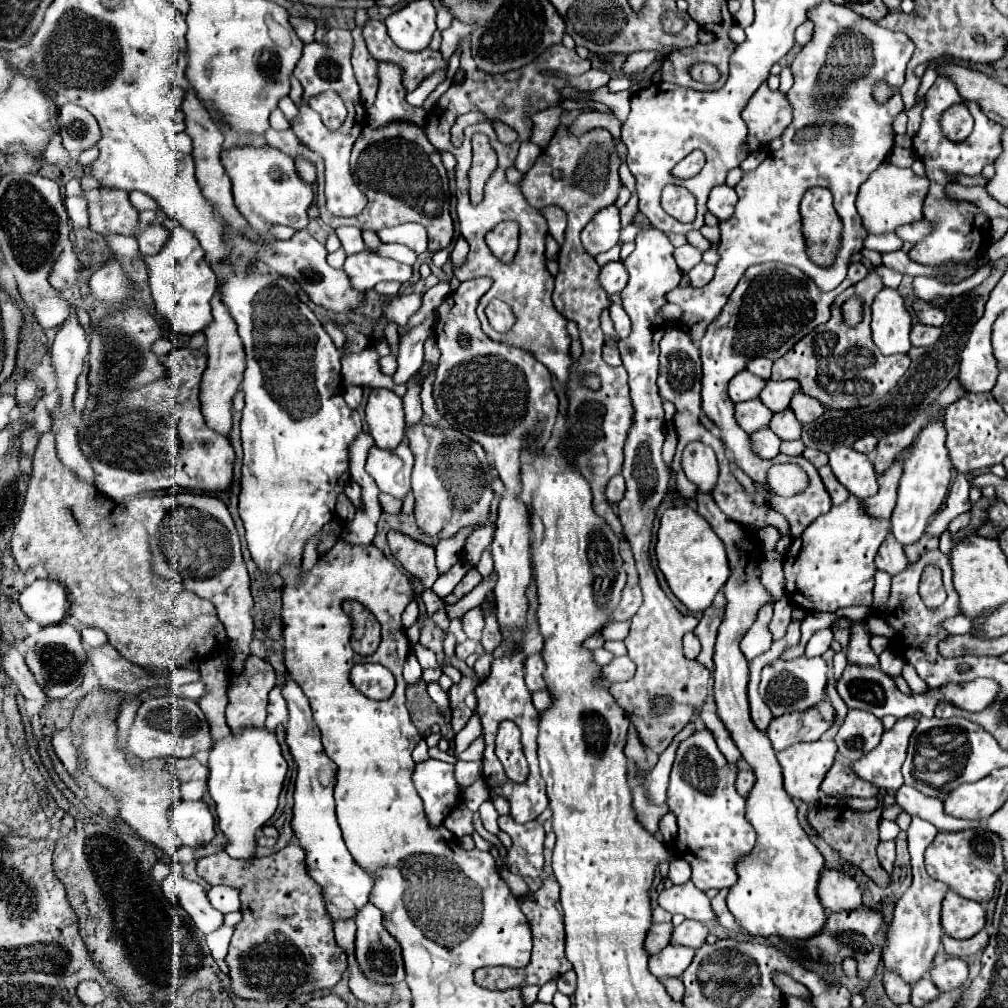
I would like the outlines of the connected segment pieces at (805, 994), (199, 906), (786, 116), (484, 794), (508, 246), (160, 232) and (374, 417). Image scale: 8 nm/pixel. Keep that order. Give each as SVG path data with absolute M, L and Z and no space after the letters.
M776 972L776 986L786 996L798 996L798 998L810 998L810 992L800 982L792 980L792 976L786 976L786 972Z
M172 862L172 872L164 880L164 894L170 902L172 902L172 894L176 894L180 906L188 912L196 928L202 930L204 934L210 934L212 930L222 926L222 912L210 906L206 898L206 888L198 882L184 878L178 862Z
M764 82L742 110L742 118L748 126L748 150L754 152L782 136L792 122L792 108L780 90L772 92Z
M478 778L472 785L466 788L464 793L465 804L472 812L478 811L478 806L490 798L490 788L486 786L483 778Z
M502 222L488 232L488 246L500 260L512 260L519 244L519 226L516 222Z
M156 222L148 224L148 226L136 236L136 240L138 240L138 244L140 244L140 254L142 254L142 256L158 254L158 252L162 250L166 238L168 238L168 230L166 230L162 224L156 224Z
M374 388L366 404L366 422L378 448L396 448L404 438L402 398L388 388Z

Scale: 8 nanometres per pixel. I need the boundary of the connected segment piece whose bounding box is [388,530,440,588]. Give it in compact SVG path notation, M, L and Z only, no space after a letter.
M398 530L388 532L388 544L392 554L398 558L402 568L422 580L426 588L432 588L436 578L440 576L436 572L436 550L434 546L422 544Z

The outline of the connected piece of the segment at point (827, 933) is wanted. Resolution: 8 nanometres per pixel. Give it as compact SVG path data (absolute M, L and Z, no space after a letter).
M852 910L852 912L838 912L828 916L828 924L822 934L814 936L808 942L800 942L800 946L808 952L814 960L826 960L830 964L840 964L846 956L858 960L858 976L862 980L870 980L876 972L878 962L882 960L882 946L884 946L884 928L882 916L874 910Z

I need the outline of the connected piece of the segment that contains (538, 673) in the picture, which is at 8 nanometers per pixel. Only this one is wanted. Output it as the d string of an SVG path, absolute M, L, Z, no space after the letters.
M532 654L526 658L524 662L526 666L526 686L530 692L538 692L538 690L548 690L546 680L544 680L544 660L540 654Z

